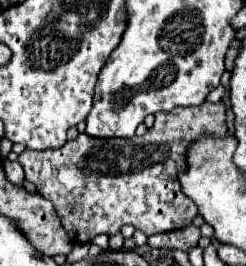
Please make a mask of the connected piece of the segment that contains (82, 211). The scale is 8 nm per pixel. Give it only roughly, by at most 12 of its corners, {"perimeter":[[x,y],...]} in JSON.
{"perimeter":[[226,105],[156,113],[132,139],[80,133],[20,153],[72,243],[198,215],[186,149]]}

